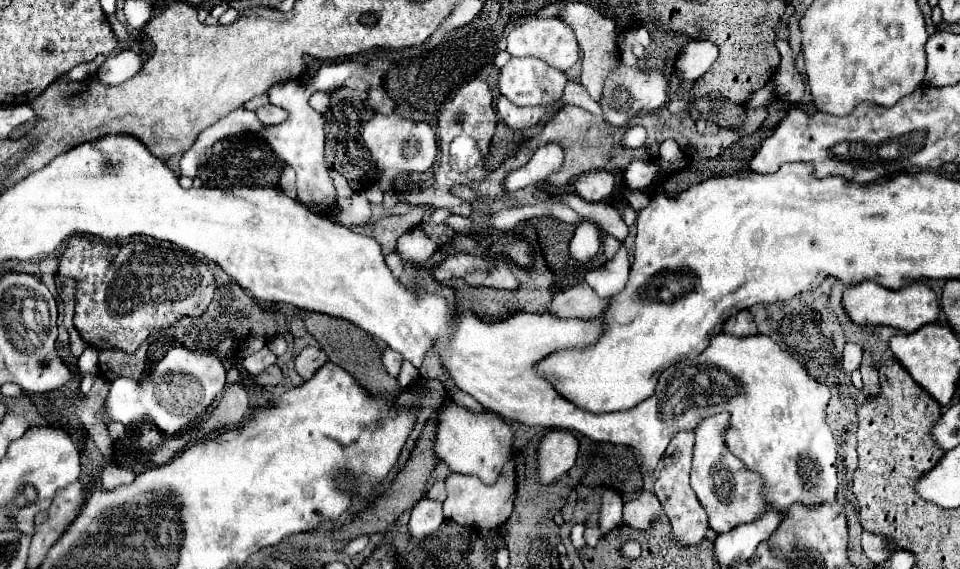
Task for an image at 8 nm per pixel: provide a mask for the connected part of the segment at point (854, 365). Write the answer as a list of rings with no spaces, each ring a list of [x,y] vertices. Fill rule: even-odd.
[[[848,342],[848,344],[844,346],[844,356],[842,356],[844,372],[854,372],[854,370],[858,370],[858,368],[860,368],[860,362],[862,362],[862,346]]]

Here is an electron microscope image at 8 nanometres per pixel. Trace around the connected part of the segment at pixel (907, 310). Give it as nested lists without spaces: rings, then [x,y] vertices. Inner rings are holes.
[[[868,280],[856,286],[846,286],[844,290],[844,308],[848,312],[848,316],[856,322],[856,324],[884,324],[884,326],[894,326],[900,328],[904,332],[916,332],[926,324],[936,324],[938,316],[940,316],[940,304],[938,304],[938,296],[934,294],[932,288],[928,288],[922,282],[910,282],[904,284],[900,290],[890,290],[884,288],[882,284]]]

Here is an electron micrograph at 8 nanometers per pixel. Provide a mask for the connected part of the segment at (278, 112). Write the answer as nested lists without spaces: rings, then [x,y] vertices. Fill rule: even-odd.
[[[266,104],[262,108],[256,110],[256,116],[262,124],[266,126],[276,126],[276,124],[282,124],[286,118],[288,118],[288,112],[284,108],[278,108],[278,106],[272,106],[272,104]]]

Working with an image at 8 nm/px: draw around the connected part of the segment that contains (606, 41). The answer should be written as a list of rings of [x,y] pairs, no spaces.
[[[576,2],[576,4],[566,4],[562,14],[562,20],[566,20],[578,38],[580,50],[584,52],[582,56],[582,76],[580,76],[580,84],[588,88],[590,96],[598,102],[602,98],[602,84],[608,76],[608,72],[620,62],[620,52],[616,48],[616,26],[614,20],[610,16],[610,12],[602,6],[594,6],[594,4],[586,4],[586,2]]]

